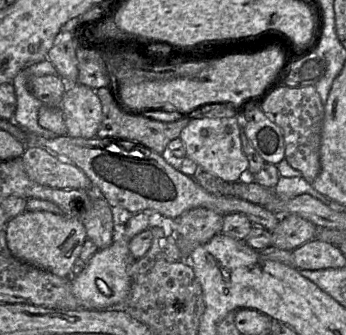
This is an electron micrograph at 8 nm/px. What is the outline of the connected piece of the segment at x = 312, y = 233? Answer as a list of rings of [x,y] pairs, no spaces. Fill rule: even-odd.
[[[296,215],[280,217],[277,226],[271,231],[271,246],[293,251],[316,237],[319,228],[312,222]]]

